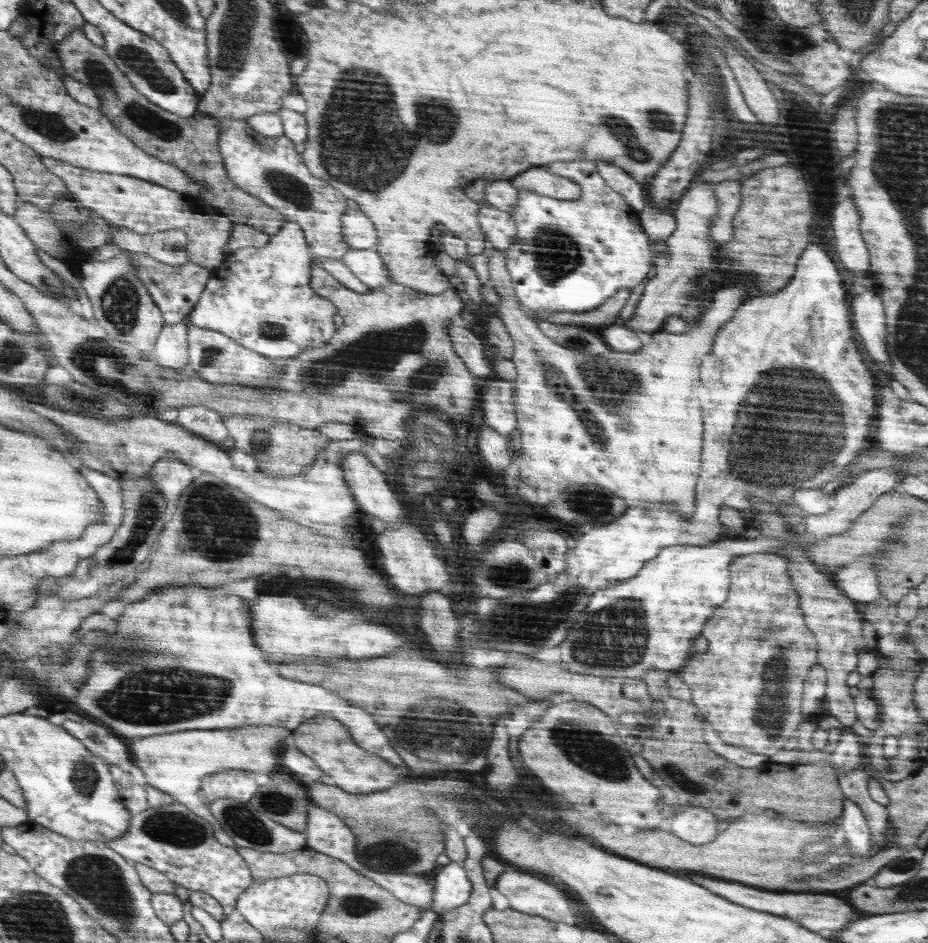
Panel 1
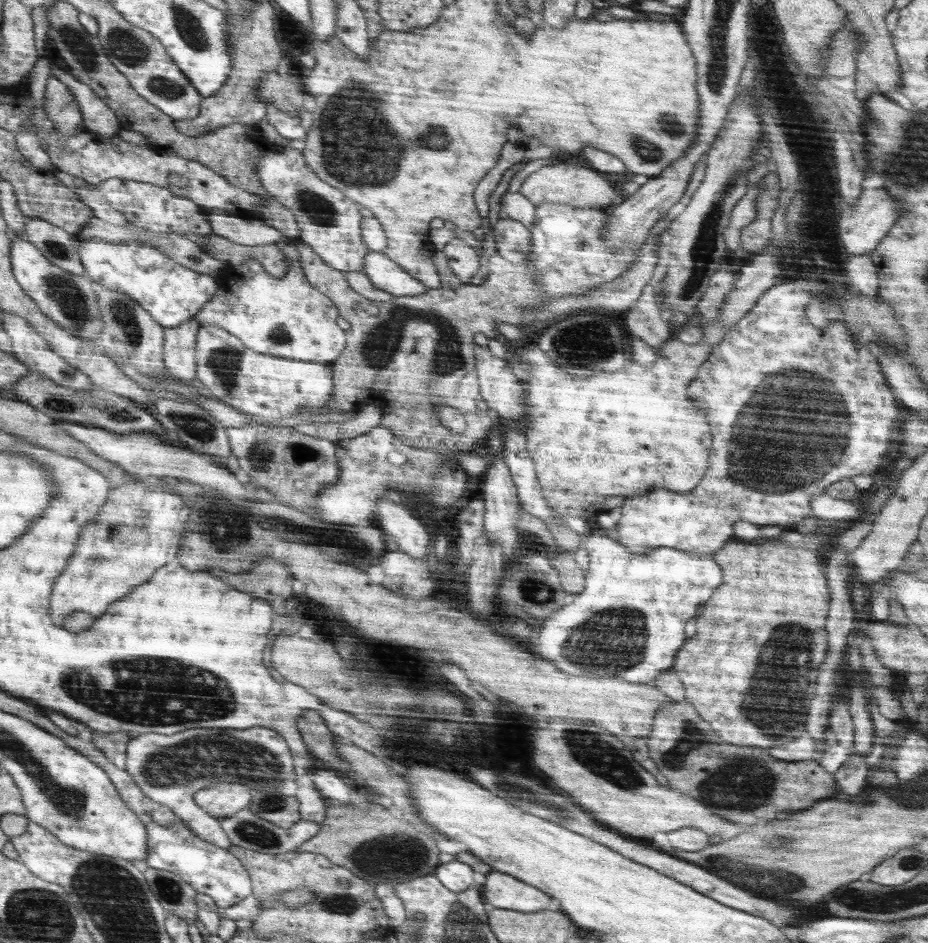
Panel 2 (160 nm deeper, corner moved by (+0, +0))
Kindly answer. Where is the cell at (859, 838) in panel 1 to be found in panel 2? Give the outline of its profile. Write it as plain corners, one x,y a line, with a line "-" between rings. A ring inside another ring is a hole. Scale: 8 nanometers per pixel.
858,753
852,755
842,766
839,766
833,775
840,792
847,794
850,798
857,798
865,791
864,785
868,782
868,771
869,766
865,758

